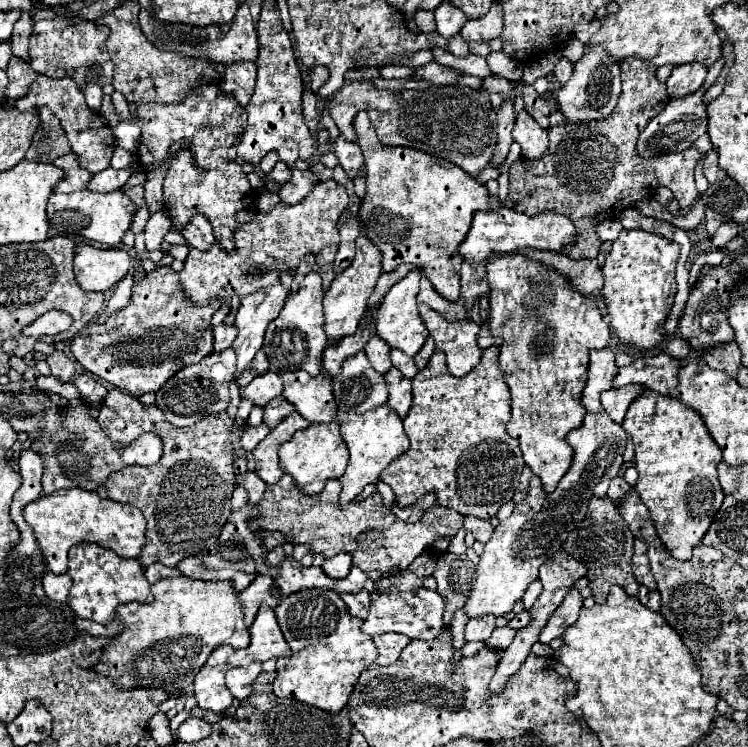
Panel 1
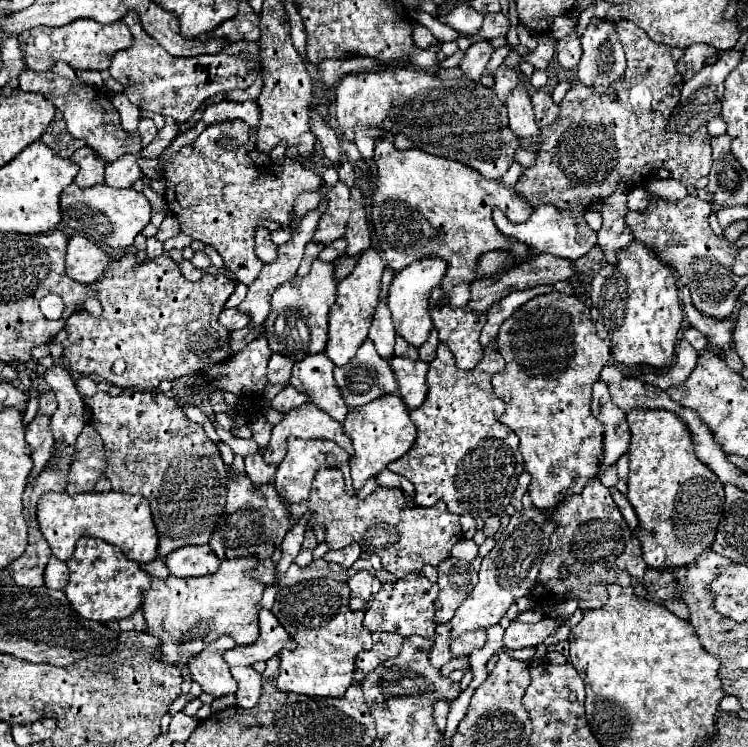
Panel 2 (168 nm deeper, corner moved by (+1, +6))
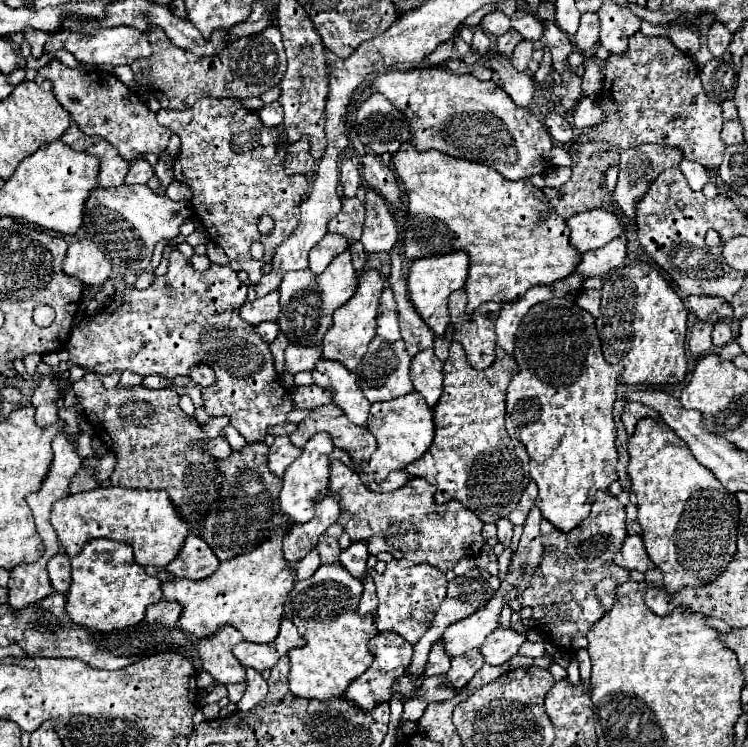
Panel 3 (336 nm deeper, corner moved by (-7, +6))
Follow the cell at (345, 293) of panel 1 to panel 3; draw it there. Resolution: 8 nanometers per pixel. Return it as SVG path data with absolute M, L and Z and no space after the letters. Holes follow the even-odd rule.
M378 269L364 271L364 275L358 281L356 293L334 313L334 323L322 341L322 355L326 359L340 361L350 371L356 369L356 365L360 363L360 359L366 353L368 343L376 335L376 313L378 313L378 303L380 303L380 295L384 291L384 285L386 285L386 279L380 275Z

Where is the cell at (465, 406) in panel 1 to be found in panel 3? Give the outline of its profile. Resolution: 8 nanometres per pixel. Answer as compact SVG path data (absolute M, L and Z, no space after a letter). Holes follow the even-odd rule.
M452 341L450 355L444 363L444 393L442 393L440 401L436 403L436 407L432 409L434 429L436 429L434 441L420 459L416 459L414 463L410 463L404 469L406 473L410 473L414 477L422 477L428 483L436 485L438 491L434 493L434 501L438 505L444 505L452 499L460 501L464 507L468 507L472 513L476 513L484 523L496 523L498 519L502 519L510 511L514 511L526 485L530 483L526 447L518 439L512 439L504 427L504 415L506 415L504 395L506 395L506 387L510 383L514 367L516 367L514 357L500 351L496 355L496 361L490 365L490 369L476 371L468 365L462 345Z

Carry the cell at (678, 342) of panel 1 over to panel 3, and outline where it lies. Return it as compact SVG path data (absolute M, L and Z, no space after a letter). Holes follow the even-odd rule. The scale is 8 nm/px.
M716 323L714 325L714 333L712 333L712 341L716 347L724 347L728 341L732 339L732 331L726 323Z

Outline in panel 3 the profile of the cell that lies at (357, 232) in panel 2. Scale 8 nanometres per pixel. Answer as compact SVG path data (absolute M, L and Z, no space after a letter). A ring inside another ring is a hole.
M368 187L364 207L366 207L366 221L360 241L364 243L366 253L390 251L392 245L396 243L398 231L392 213L386 207L386 201L374 189Z

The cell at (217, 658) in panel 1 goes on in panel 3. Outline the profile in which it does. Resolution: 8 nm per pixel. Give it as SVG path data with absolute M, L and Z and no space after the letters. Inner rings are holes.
M226 625L214 637L202 639L198 643L198 653L202 659L202 669L222 685L244 683L244 667L232 653L232 647L242 643L244 637L238 629Z

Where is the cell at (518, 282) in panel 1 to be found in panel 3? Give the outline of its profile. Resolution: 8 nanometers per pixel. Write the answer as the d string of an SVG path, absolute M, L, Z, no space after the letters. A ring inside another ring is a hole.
M550 299L534 305L518 327L512 355L520 371L512 377L506 391L506 429L510 437L524 443L530 455L530 475L540 489L534 501L536 507L540 507L544 519L548 519L556 529L570 531L588 517L594 493L608 489L612 481L618 479L612 405L616 401L616 385L622 367L610 365L604 359L594 317L572 299Z

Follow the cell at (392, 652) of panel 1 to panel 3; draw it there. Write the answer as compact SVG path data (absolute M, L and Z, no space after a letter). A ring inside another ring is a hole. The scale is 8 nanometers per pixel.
M378 633L370 641L370 653L374 657L372 665L346 689L344 697L348 701L354 701L356 705L362 705L362 709L372 709L378 701L388 701L390 699L390 685L396 681L398 675L406 671L412 659L412 645L398 637L398 633Z

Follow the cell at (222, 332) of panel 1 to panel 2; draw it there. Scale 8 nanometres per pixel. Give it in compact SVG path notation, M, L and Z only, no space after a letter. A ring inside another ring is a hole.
M224 309L224 311L220 313L220 323L222 323L226 329L234 331L234 329L246 327L246 325L250 323L250 317L246 317L246 313L238 313L238 309Z

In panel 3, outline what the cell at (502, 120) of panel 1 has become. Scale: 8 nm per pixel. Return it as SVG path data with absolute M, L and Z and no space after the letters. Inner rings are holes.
M520 41L520 45L514 49L514 53L510 57L516 71L526 71L528 69L528 63L532 59L532 51L534 51L534 47L532 47L530 41Z

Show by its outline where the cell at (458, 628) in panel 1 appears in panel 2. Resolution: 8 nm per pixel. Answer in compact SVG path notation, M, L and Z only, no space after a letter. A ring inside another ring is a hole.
M442 623L436 627L434 645L430 647L430 663L440 669L450 661L450 623Z

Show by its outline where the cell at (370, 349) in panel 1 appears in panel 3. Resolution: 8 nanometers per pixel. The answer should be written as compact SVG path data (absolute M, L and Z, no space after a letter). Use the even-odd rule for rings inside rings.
M390 287L384 289L380 297L380 307L378 307L378 329L376 333L384 341L400 341L400 331L398 331L398 309L396 309L396 299Z

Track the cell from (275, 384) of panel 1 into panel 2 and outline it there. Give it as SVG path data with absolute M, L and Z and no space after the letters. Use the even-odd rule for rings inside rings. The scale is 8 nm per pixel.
M272 353L270 363L268 363L268 381L272 385L288 383L292 365L294 365L294 361L290 361L290 357L282 357L280 353Z

